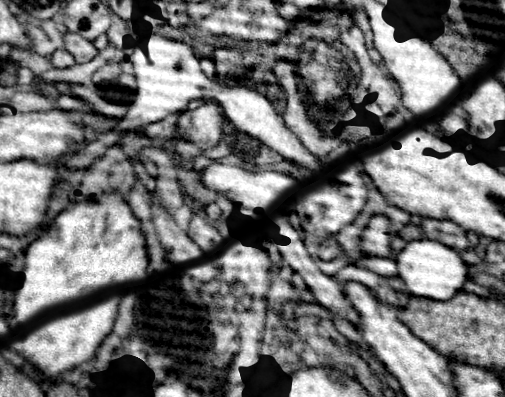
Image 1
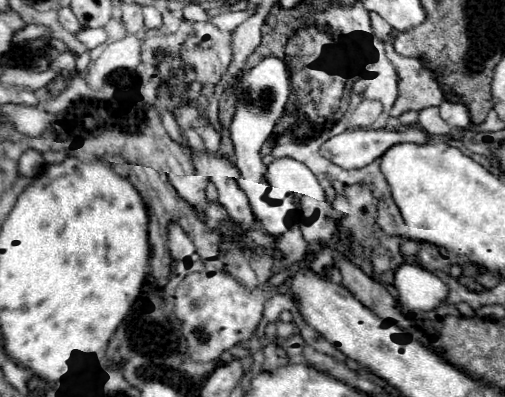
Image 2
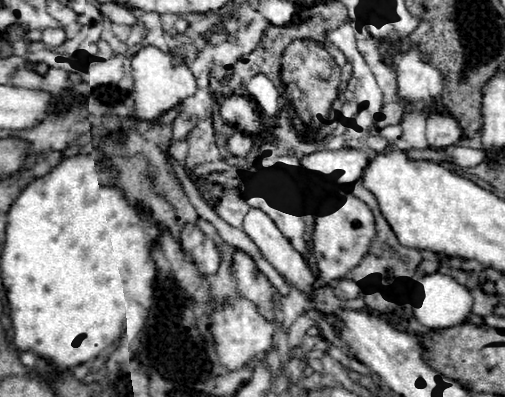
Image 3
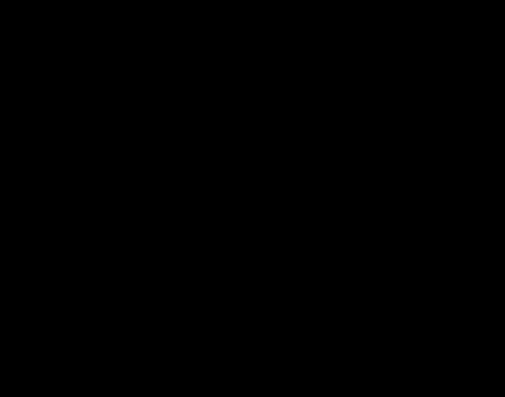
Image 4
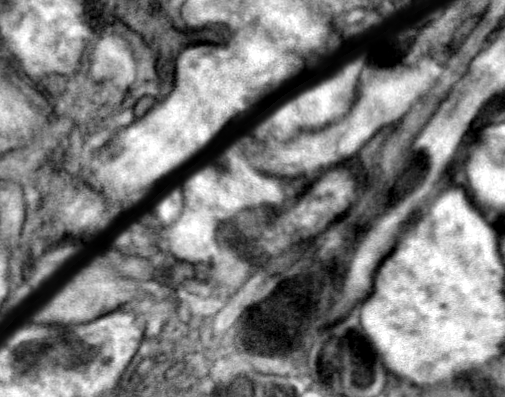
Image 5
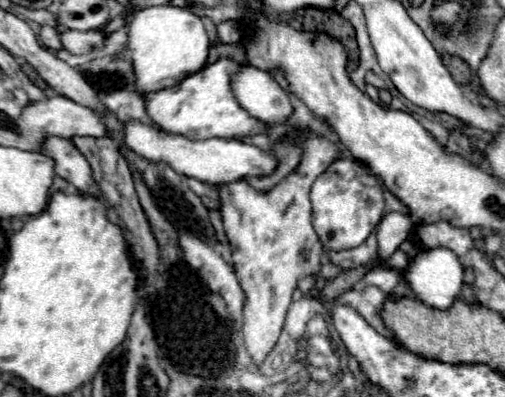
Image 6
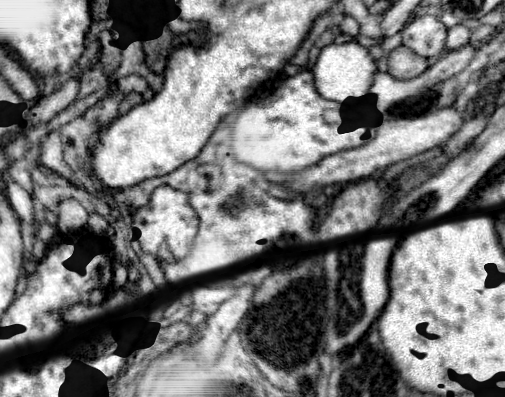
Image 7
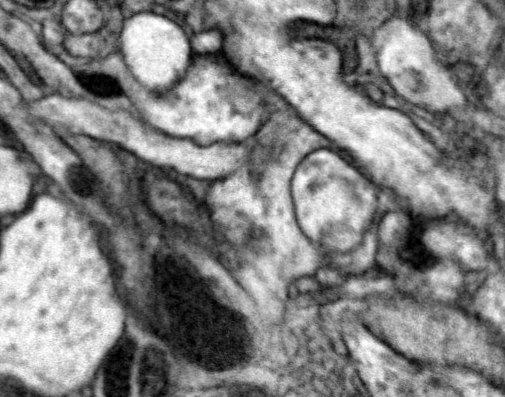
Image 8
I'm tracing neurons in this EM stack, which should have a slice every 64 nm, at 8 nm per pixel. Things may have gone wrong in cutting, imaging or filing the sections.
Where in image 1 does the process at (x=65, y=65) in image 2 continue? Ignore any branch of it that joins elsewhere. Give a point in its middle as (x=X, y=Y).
(x=61, y=59)

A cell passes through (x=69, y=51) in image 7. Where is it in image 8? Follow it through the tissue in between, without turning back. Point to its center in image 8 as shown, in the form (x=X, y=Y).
(x=456, y=18)

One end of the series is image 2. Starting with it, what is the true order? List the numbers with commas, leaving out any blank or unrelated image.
2, 3, 1, 6, 8, 5, 7

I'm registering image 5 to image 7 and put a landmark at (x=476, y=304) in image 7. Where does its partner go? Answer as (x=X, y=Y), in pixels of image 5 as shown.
(x=462, y=303)

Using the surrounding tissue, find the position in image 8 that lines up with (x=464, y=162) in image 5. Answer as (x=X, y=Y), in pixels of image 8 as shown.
(x=32, y=177)

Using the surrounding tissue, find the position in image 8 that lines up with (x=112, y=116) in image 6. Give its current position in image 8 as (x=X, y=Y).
(x=109, y=119)

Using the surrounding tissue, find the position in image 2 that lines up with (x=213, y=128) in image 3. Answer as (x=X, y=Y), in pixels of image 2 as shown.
(x=222, y=116)

